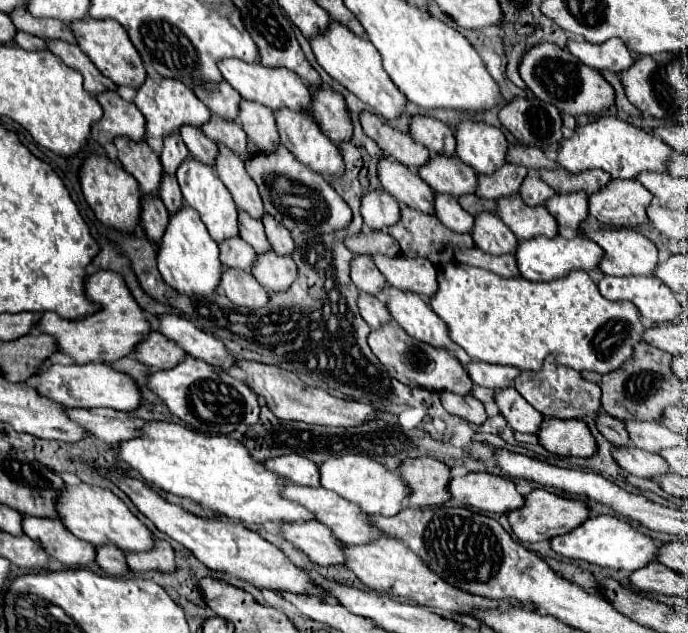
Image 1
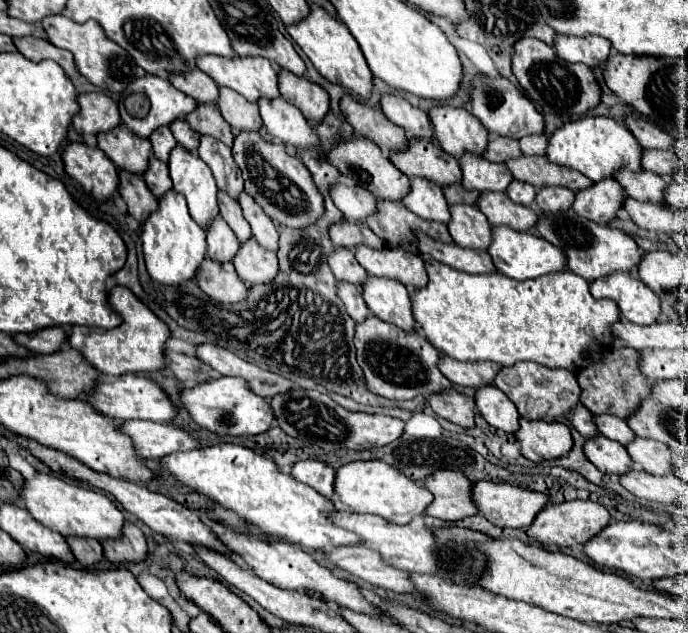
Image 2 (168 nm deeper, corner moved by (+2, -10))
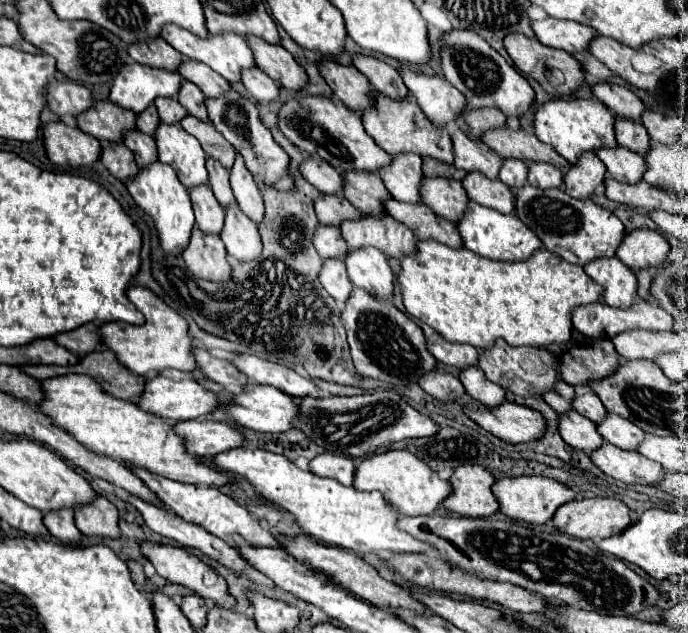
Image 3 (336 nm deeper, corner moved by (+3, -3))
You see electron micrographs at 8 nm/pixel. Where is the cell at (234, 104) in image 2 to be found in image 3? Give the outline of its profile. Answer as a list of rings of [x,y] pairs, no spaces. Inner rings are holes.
[[[188,57],[184,59],[184,67],[180,67],[178,73],[182,79],[198,85],[206,97],[220,97],[230,89],[230,83],[226,83],[226,79],[222,75],[212,71],[208,65],[188,59]]]

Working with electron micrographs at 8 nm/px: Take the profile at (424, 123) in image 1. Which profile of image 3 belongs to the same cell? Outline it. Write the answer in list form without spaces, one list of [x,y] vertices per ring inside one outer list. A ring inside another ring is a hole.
[[[356,53],[352,55],[352,65],[384,95],[392,97],[392,99],[404,99],[404,95],[408,93],[402,77],[396,73],[394,67],[390,67],[388,63],[366,55],[366,53]]]

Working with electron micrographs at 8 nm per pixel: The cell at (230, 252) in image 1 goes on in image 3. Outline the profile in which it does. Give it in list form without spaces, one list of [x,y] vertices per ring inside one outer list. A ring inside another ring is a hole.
[[[200,185],[190,189],[192,209],[196,215],[196,225],[204,233],[220,233],[224,225],[224,209],[212,195],[212,189],[208,185]]]

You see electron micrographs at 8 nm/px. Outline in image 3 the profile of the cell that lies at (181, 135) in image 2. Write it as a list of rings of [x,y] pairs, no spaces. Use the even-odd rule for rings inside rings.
[[[172,97],[172,99],[156,99],[156,109],[158,109],[158,115],[160,115],[160,121],[164,123],[172,123],[172,125],[178,125],[180,119],[186,115],[184,107],[180,107],[180,103]]]

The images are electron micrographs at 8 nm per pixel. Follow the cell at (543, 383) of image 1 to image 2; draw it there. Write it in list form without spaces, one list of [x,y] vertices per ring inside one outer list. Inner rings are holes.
[[[517,362],[511,368],[501,368],[495,378],[495,386],[509,396],[509,400],[517,406],[521,418],[529,420],[551,422],[559,416],[569,416],[569,412],[581,404],[581,390],[573,372],[563,368],[551,370],[535,362]]]

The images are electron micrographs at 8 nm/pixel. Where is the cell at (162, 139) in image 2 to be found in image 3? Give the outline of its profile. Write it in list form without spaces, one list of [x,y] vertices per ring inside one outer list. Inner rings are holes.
[[[152,105],[152,107],[146,107],[140,115],[136,115],[136,127],[138,127],[142,133],[154,135],[158,123],[160,123],[160,117],[158,117],[154,105]]]

